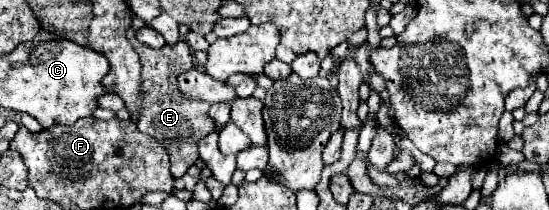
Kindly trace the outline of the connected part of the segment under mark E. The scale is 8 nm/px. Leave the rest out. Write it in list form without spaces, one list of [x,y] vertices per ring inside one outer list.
[[[134,17],[132,27],[126,33],[128,41],[140,55],[140,63],[142,63],[142,85],[140,85],[142,87],[142,109],[136,119],[136,127],[166,147],[166,151],[170,155],[172,175],[182,177],[186,173],[186,169],[190,165],[194,165],[194,161],[198,159],[196,141],[214,131],[214,121],[208,115],[208,109],[210,109],[208,103],[192,101],[192,99],[184,97],[178,89],[178,75],[186,73],[188,69],[194,67],[194,55],[192,55],[188,43],[178,41],[174,47],[164,45],[162,49],[150,49],[148,45],[138,43],[138,39],[135,37],[136,31],[144,25],[145,23],[140,18]]]

